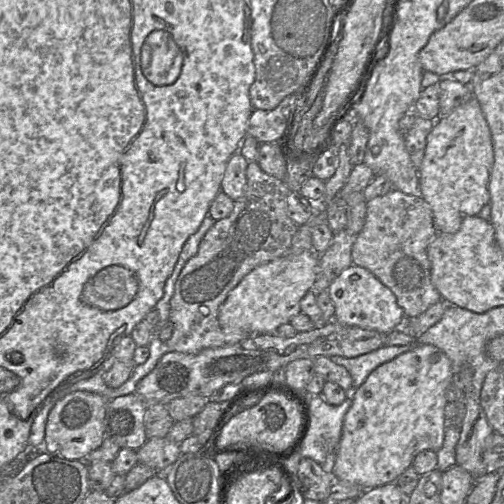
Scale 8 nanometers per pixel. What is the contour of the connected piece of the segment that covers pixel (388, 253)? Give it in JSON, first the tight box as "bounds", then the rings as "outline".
{"bounds":[352,189,442,318],"outline":[[[397,189],[373,198],[366,203],[366,219],[361,232],[352,246],[352,263],[369,270],[396,296],[398,305],[408,318],[418,317],[430,306],[442,300],[442,296],[431,282],[431,263],[427,249],[438,231],[428,203],[419,195],[408,195]]]}

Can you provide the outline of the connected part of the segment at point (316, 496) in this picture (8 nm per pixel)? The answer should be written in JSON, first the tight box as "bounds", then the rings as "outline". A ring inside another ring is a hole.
{"bounds":[297,457,335,502],"outline":[[[303,457],[298,464],[297,477],[301,483],[301,493],[307,502],[324,501],[335,480],[321,464]]]}

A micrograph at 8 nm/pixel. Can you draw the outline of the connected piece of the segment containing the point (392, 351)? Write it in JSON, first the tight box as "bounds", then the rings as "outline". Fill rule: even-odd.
{"bounds":[329,345,416,389],"outline":[[[416,345],[382,346],[356,357],[331,356],[329,358],[332,362],[343,366],[349,372],[353,389],[357,389],[375,368],[403,353],[413,350]]]}

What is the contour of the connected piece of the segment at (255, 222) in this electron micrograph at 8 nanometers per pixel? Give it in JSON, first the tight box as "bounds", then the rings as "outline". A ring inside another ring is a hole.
{"bounds":[165,161,298,354],"outline":[[[256,161],[249,162],[246,170],[244,195],[234,201],[234,208],[226,218],[215,221],[199,244],[197,253],[190,258],[181,270],[174,294],[170,300],[169,321],[173,326],[171,338],[165,342],[170,351],[196,354],[206,348],[233,345],[254,336],[249,333],[225,333],[218,320],[220,306],[229,292],[257,266],[282,257],[290,251],[291,242],[298,230],[287,215],[287,197],[291,190],[280,179],[265,173]]]}

